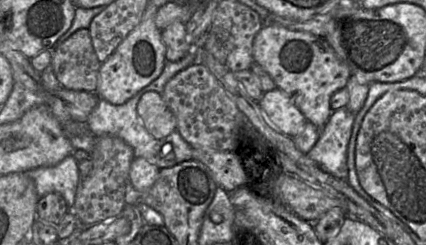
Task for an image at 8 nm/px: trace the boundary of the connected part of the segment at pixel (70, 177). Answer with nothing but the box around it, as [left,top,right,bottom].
[25,154,80,209]

